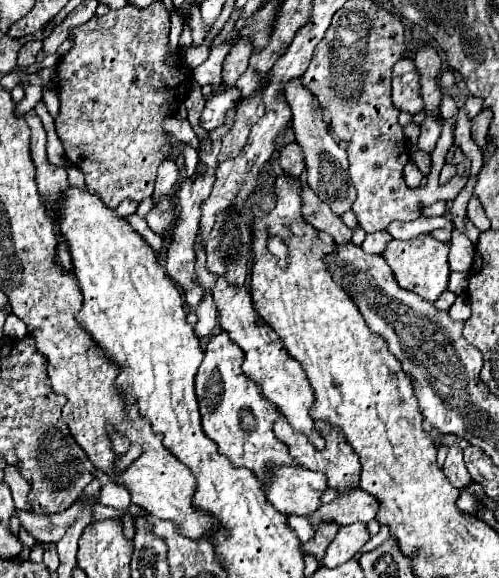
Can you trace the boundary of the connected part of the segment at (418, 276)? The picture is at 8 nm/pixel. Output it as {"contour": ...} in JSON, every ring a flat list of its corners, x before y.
{"contour":[[423,234,423,242,419,238,413,240,391,240,387,244,387,250,383,252,383,258,393,270,393,276,401,288,417,292,421,298,435,302,443,290,447,290,449,280,449,264,447,254,451,250,449,242,439,242,431,238,429,234]]}

